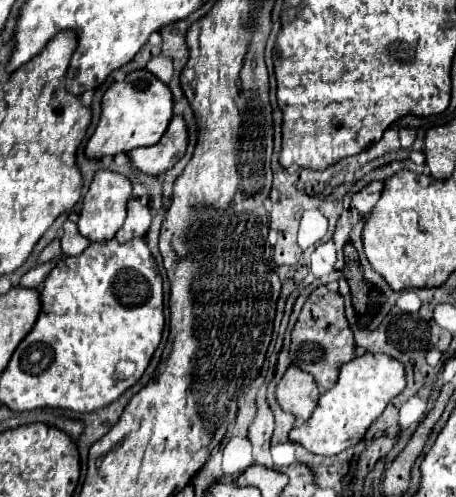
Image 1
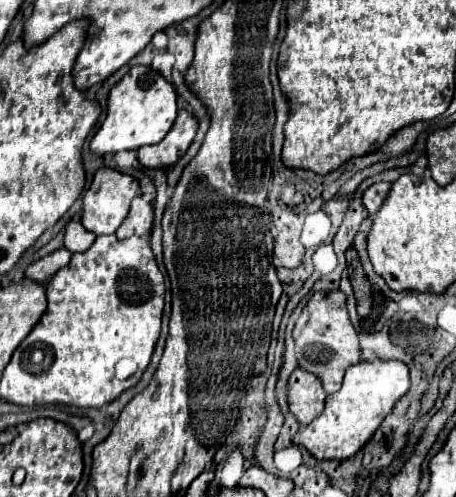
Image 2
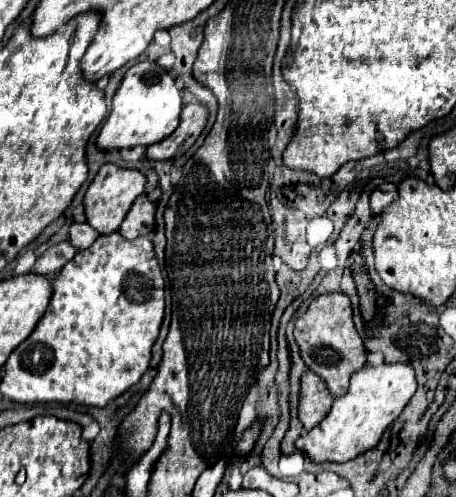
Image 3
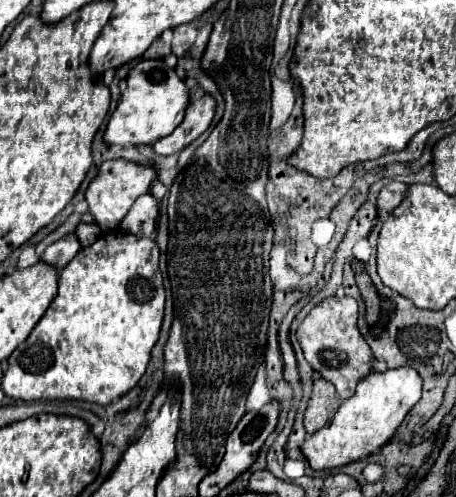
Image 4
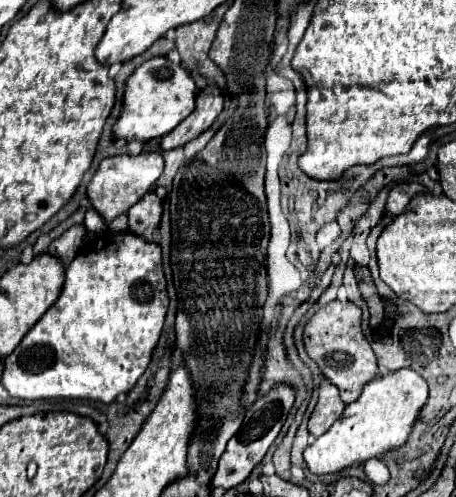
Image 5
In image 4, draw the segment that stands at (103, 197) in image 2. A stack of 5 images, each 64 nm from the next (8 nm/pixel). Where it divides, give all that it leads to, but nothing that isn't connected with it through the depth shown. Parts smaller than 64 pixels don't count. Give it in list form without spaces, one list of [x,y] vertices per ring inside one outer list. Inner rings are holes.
[[[106,160],[98,176],[90,182],[86,190],[86,202],[88,210],[94,216],[96,224],[102,228],[102,232],[110,232],[118,226],[118,222],[126,216],[130,206],[138,196],[150,190],[150,182],[156,178],[156,166],[154,164],[142,164],[142,162],[130,162],[130,160]]]

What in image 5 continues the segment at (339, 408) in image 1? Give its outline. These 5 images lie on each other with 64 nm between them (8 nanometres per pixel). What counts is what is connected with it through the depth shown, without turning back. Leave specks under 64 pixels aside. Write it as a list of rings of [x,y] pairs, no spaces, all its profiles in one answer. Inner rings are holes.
[[[408,368],[380,376],[364,386],[360,398],[344,408],[344,414],[332,428],[316,438],[306,450],[304,460],[312,474],[326,476],[342,472],[350,466],[364,464],[370,458],[382,458],[384,454],[402,448],[414,424],[420,420],[420,414],[428,402],[428,384],[426,380]]]

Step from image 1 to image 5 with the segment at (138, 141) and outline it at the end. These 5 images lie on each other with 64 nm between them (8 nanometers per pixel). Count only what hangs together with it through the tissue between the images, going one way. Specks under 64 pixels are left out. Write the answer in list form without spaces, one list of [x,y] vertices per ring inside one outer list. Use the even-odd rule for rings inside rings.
[[[166,56],[150,58],[144,64],[140,64],[126,80],[124,106],[118,122],[114,124],[114,134],[116,138],[126,138],[128,142],[132,140],[148,142],[152,138],[162,138],[194,110],[196,110],[196,84],[190,72],[180,64],[172,64]]]

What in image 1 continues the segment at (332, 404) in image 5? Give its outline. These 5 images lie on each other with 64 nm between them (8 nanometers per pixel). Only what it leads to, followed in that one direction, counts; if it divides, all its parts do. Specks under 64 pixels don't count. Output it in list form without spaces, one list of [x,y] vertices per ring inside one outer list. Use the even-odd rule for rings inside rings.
[[[290,366],[278,384],[276,398],[286,412],[294,414],[298,420],[308,420],[308,416],[312,416],[312,412],[316,410],[320,388],[308,372]]]

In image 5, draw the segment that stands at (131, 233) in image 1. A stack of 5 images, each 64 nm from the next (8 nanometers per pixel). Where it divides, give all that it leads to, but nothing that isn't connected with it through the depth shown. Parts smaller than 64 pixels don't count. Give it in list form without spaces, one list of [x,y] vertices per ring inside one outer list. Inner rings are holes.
[[[150,190],[142,196],[130,210],[128,210],[128,226],[134,234],[142,236],[144,240],[152,240],[154,230],[160,226],[162,218],[162,200],[160,196]]]

